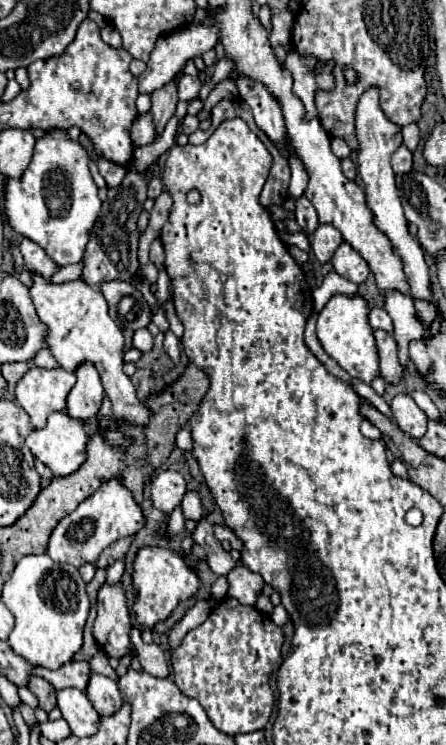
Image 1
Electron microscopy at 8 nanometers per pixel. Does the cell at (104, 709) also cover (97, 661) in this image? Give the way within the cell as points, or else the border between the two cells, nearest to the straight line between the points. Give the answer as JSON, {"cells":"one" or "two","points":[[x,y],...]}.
{"cells":"two","points":[[92,671],[95,671],[98,674],[103,674],[104,676],[107,676],[108,678],[111,678],[112,680],[115,680],[117,682]]}

